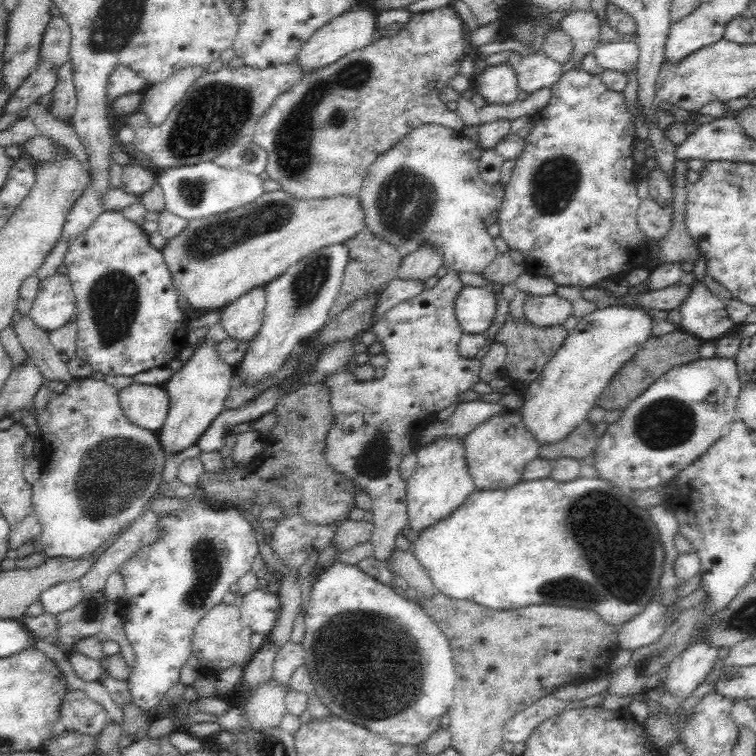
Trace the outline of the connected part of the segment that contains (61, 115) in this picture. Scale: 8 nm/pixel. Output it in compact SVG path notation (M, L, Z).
M66 60L57 70L55 85L49 92L50 103L47 106L50 117L60 122L68 122L74 114L77 107L77 97L74 83L72 80L71 62Z

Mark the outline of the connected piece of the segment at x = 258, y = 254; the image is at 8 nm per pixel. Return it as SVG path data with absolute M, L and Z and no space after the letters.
M278 188L262 193L252 202L238 208L189 220L180 234L166 242L161 253L174 290L186 298L192 311L201 314L226 307L256 286L266 286L300 259L326 246L343 244L363 228L363 210L356 196L334 196L328 200L296 200L292 194Z

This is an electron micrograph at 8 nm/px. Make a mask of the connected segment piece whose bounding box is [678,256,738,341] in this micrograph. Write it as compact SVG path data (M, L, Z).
M703 256L693 266L694 282L689 285L688 294L679 304L681 314L679 329L696 335L702 341L714 341L734 330L738 324L730 320L725 301L718 298L704 283L707 264Z

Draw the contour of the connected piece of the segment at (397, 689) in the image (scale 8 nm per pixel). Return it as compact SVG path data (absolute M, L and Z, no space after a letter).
M339 560L334 561L317 575L316 582L310 590L310 601L304 613L305 634L301 644L305 654L305 665L313 678L314 695L318 696L336 717L364 726L370 731L390 739L396 745L422 745L434 730L438 730L441 716L448 710L452 702L453 686L457 676L455 675L453 654L447 638L422 607L409 599L405 600L399 594L396 594L392 588L388 588L388 586L384 586L378 580L372 578L356 564L351 565Z

